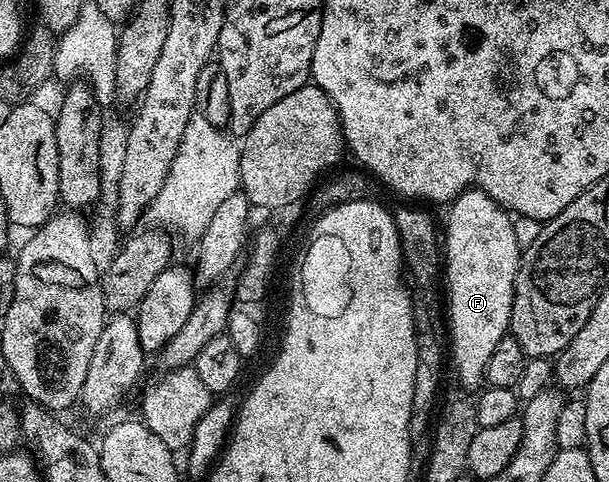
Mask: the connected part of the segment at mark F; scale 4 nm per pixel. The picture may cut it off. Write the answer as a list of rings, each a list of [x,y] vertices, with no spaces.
[[[467,189],[450,202],[445,239],[445,317],[451,320],[449,357],[455,360],[455,373],[463,385],[482,386],[489,355],[502,337],[508,336],[515,294],[515,276],[519,270],[521,242],[512,214],[500,207],[485,191]]]

